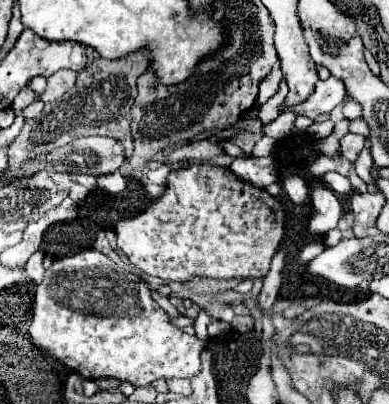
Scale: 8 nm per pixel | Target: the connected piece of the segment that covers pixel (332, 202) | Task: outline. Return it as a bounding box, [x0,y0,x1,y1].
[309,186,342,234]

